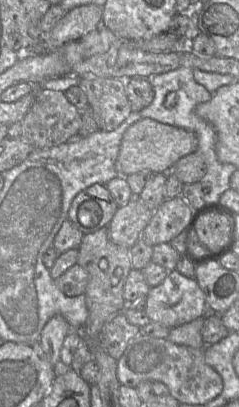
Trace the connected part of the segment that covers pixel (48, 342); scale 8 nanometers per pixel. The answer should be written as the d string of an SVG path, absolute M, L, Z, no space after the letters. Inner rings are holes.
M55 315L49 319L41 332L39 344L53 366L56 376L72 370L62 362L60 355L63 342L71 330L64 317Z

